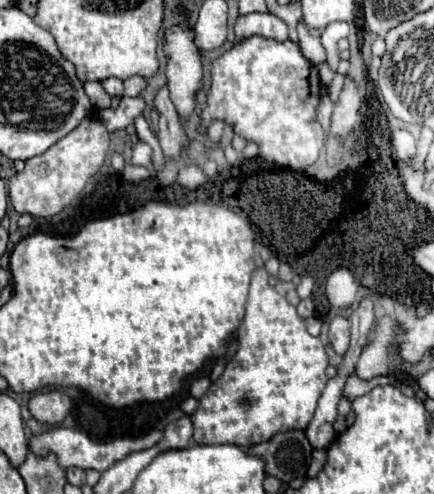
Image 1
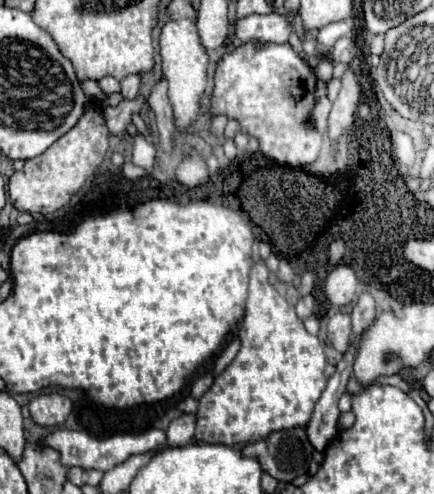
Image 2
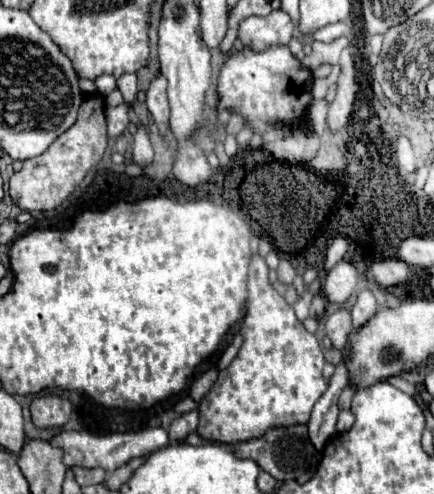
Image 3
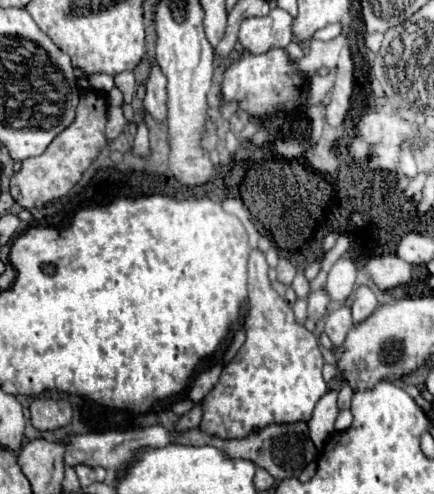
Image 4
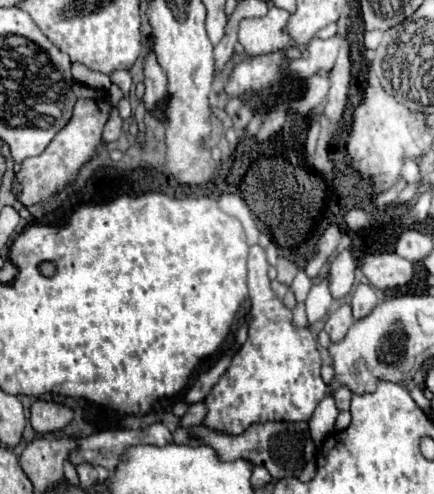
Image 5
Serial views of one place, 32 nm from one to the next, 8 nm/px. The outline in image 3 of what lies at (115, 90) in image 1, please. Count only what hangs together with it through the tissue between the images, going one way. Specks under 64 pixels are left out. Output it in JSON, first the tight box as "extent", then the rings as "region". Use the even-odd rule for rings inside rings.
{"extent":[94,76,116,94],"region":[[[98,76],[98,78],[94,78],[94,84],[96,84],[96,88],[98,88],[98,92],[102,92],[102,94],[108,94],[110,90],[114,90],[116,88],[116,78],[114,76]]]}

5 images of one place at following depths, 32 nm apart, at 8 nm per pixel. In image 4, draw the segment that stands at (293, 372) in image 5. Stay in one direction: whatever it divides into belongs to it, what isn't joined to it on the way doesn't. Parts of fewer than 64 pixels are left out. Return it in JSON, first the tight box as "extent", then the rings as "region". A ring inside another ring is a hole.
{"extent":[200,248,328,438],"region":[[[254,248],[248,260],[250,312],[246,318],[246,342],[224,368],[218,384],[202,400],[204,420],[200,430],[220,438],[244,438],[254,428],[268,424],[308,422],[316,402],[328,392],[322,378],[322,354],[318,340],[296,324],[292,308],[280,298],[268,278],[264,254]]]}

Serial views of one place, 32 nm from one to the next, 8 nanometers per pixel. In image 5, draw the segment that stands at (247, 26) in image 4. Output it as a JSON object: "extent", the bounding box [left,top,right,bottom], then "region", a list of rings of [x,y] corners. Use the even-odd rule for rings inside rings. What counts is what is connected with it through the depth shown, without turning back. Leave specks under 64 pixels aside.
{"extent":[238,6,290,56],"region":[[[272,6],[264,18],[242,18],[238,24],[238,42],[250,56],[282,50],[290,42],[288,36],[284,36],[288,16],[288,12]]]}

